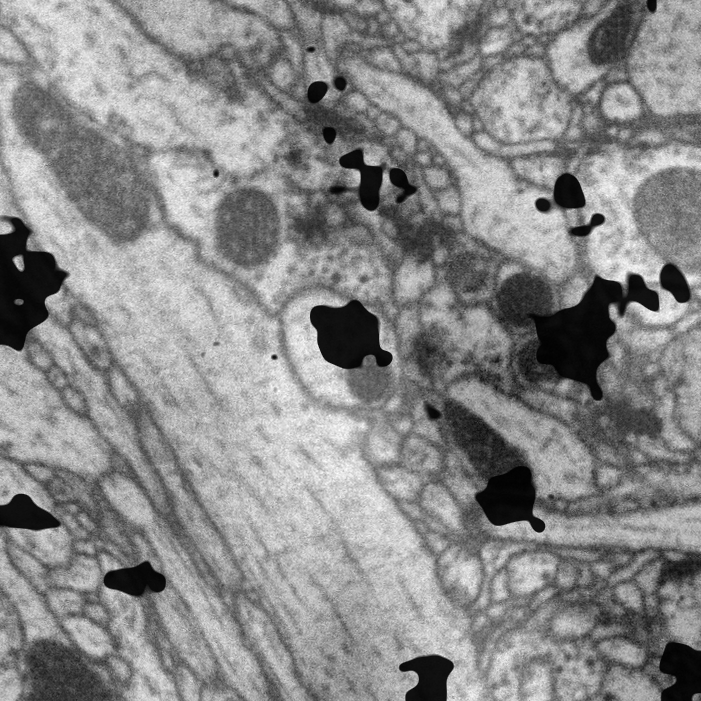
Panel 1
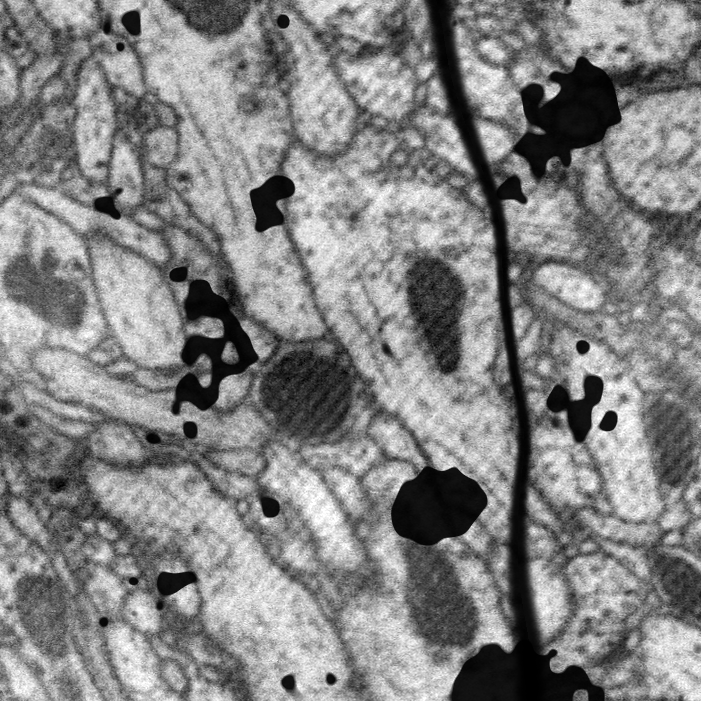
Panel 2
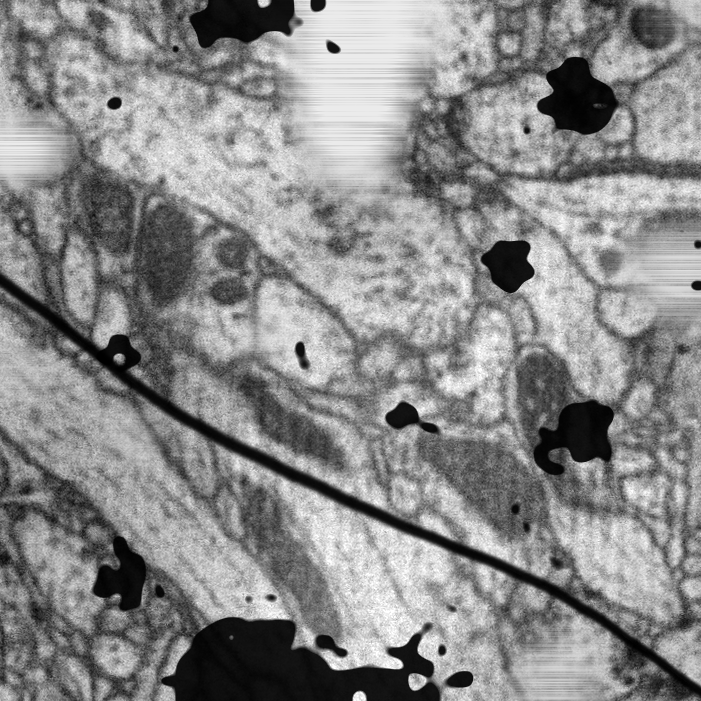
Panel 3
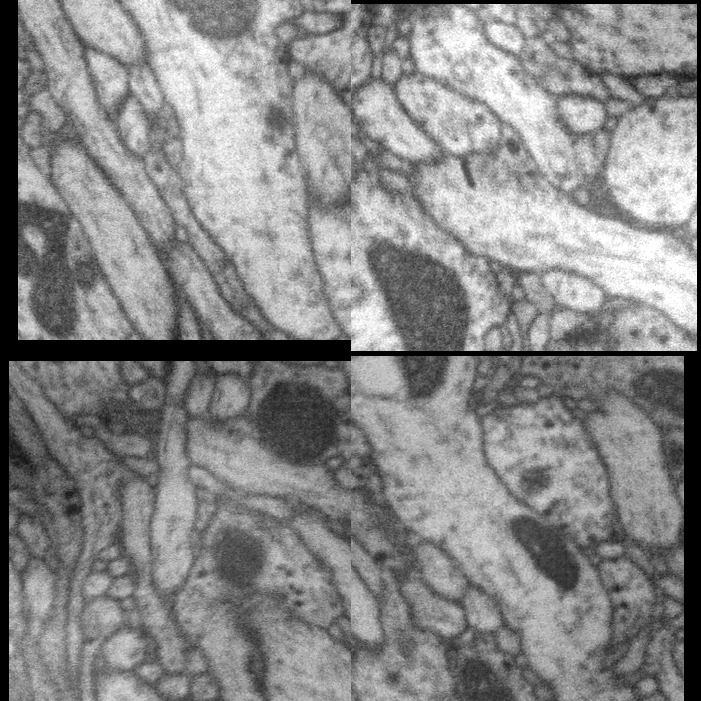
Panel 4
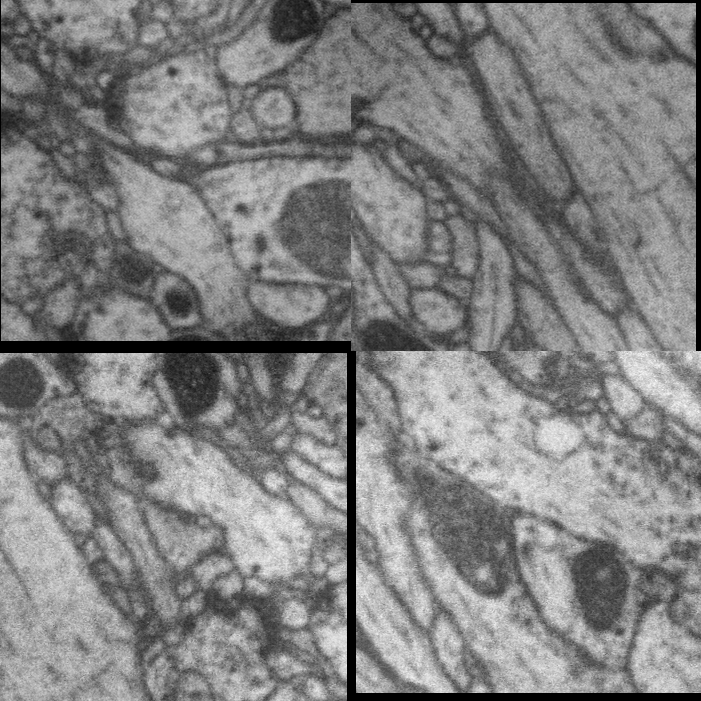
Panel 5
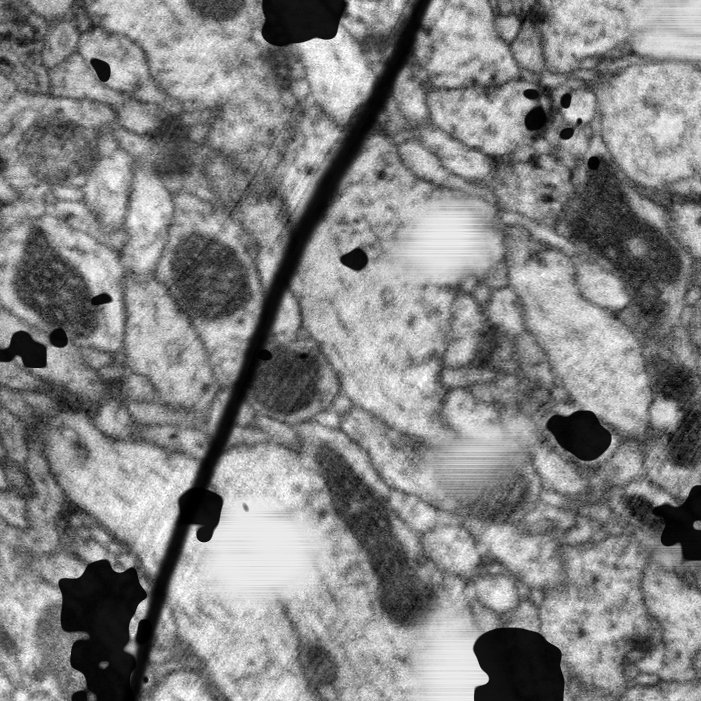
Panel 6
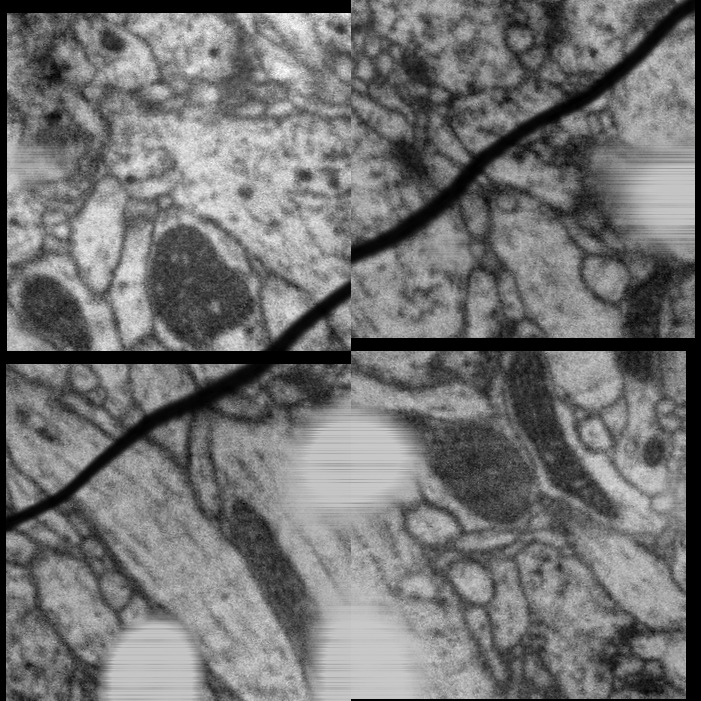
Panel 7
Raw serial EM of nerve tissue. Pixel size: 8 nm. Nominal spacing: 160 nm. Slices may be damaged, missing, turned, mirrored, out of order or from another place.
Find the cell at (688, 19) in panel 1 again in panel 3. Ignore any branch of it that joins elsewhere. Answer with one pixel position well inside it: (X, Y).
(699, 112)

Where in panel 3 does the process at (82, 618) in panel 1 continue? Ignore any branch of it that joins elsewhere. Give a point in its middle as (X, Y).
(114, 656)

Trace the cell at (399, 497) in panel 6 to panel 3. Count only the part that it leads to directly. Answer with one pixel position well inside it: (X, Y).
(406, 496)

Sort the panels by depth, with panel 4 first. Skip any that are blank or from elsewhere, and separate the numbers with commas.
4, 2, 6, 7, 3, 5, 1

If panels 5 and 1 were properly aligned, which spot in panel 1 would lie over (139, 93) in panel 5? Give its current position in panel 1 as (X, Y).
(489, 98)

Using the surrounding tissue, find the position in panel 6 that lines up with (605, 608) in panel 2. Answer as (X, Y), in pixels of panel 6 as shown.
(632, 594)

